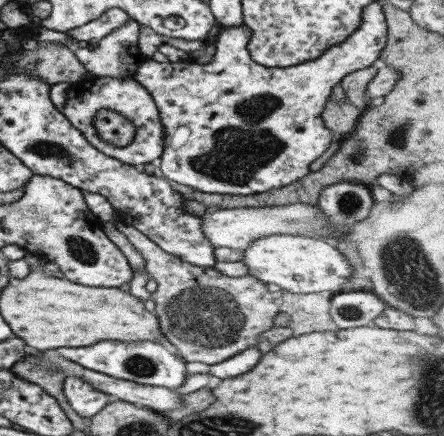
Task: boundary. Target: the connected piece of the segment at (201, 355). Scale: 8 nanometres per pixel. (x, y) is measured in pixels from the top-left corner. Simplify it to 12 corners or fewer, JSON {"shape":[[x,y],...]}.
{"shape":[[119,232],[156,282],[178,360],[214,366],[274,327],[280,289]]}

